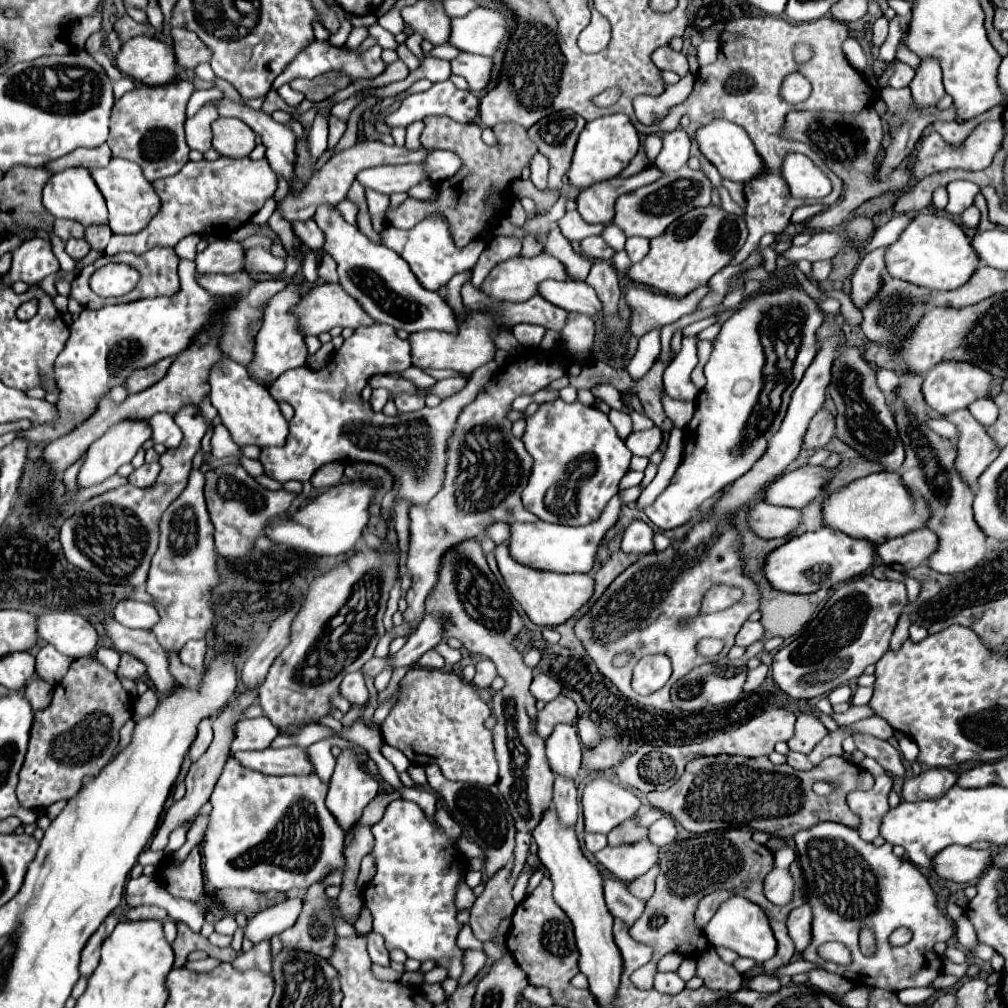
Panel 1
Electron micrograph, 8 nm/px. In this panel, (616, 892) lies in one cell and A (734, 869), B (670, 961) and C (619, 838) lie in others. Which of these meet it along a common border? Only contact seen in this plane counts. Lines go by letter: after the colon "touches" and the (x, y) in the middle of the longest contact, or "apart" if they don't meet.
A: touches (639, 916)
B: apart
C: apart

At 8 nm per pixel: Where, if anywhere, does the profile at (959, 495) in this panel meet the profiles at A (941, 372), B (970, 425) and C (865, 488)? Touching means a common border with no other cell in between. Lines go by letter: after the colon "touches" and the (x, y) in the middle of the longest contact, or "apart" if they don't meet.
A: touches (923, 396)
B: touches (957, 472)
C: touches (917, 495)

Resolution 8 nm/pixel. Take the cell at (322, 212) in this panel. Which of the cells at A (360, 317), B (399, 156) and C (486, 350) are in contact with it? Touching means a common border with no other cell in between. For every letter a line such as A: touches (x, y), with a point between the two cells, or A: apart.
A: touches (357, 301)
B: touches (320, 203)
C: touches (440, 330)

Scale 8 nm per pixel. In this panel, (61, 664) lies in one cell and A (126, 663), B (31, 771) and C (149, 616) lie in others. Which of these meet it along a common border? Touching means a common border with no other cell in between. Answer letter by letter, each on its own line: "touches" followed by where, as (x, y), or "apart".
A: apart
B: touches (65, 674)
C: apart

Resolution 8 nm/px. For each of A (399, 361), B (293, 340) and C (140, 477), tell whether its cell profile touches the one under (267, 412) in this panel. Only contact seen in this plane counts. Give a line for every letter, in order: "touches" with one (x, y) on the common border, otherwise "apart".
A: touches (283, 444)
B: touches (253, 378)
C: apart

